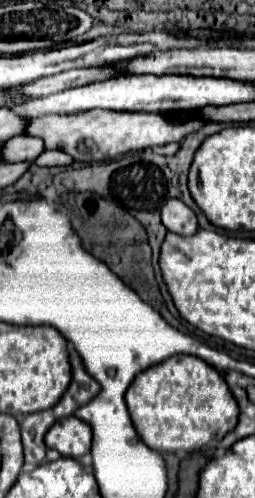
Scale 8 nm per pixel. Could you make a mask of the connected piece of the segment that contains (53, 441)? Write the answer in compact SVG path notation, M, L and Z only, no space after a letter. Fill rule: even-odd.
M66 416L66 418L58 420L58 424L54 424L50 428L50 432L46 432L44 444L48 448L58 450L62 456L80 458L80 456L90 452L92 430L80 418Z

